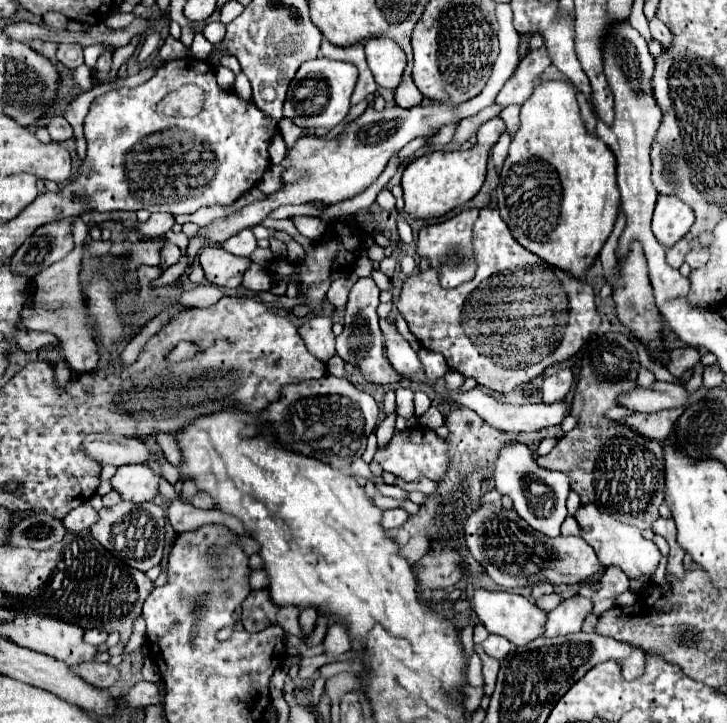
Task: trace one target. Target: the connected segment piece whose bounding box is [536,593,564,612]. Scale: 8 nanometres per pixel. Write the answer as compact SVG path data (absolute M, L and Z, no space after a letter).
M552 593L552 595L546 595L541 597L536 601L536 605L542 610L549 612L560 603L560 601L564 601L558 593Z

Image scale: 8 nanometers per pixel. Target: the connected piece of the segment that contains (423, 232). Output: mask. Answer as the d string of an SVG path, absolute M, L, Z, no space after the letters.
M464 209L460 215L446 219L442 223L434 223L434 225L426 225L420 229L418 235L418 245L416 251L420 257L428 257L430 265L436 267L440 271L440 281L442 287L450 289L450 287L458 287L460 283L464 283L466 279L470 279L474 275L474 257L472 257L472 223L478 217L478 209Z

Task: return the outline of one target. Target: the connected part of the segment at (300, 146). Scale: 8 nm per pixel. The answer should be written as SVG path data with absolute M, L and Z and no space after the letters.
M432 101L426 107L416 105L416 107L410 107L408 111L398 105L386 107L382 111L368 107L358 119L352 121L352 127L348 127L348 135L344 135L344 139L322 141L316 137L302 137L288 153L290 165L282 175L284 179L282 191L268 195L266 201L258 201L240 209L228 219L214 221L212 225L202 227L200 235L204 235L210 243L220 243L246 227L258 225L262 219L268 217L272 209L280 205L302 205L308 201L322 201L326 205L332 205L332 203L350 199L362 193L366 187L370 187L384 171L390 157L396 155L406 143L410 143L416 137L424 137L424 139L432 137L444 125L458 123L456 109L458 105L452 101Z

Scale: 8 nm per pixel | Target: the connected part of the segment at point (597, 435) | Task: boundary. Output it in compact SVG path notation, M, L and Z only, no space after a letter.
M600 331L588 343L582 351L582 371L580 379L574 391L574 399L570 405L570 415L576 417L578 425L570 433L566 433L556 447L548 453L538 457L536 461L548 469L564 469L572 479L572 491L580 495L580 501L584 505L594 503L600 511L610 513L618 521L626 525L636 525L638 529L650 529L650 525L660 517L658 507L664 503L664 445L656 439L648 439L640 435L638 431L632 431L626 423L612 421L606 417L606 411L618 405L618 397L624 393L630 393L636 387L636 375L640 369L638 351L632 339L618 331Z

